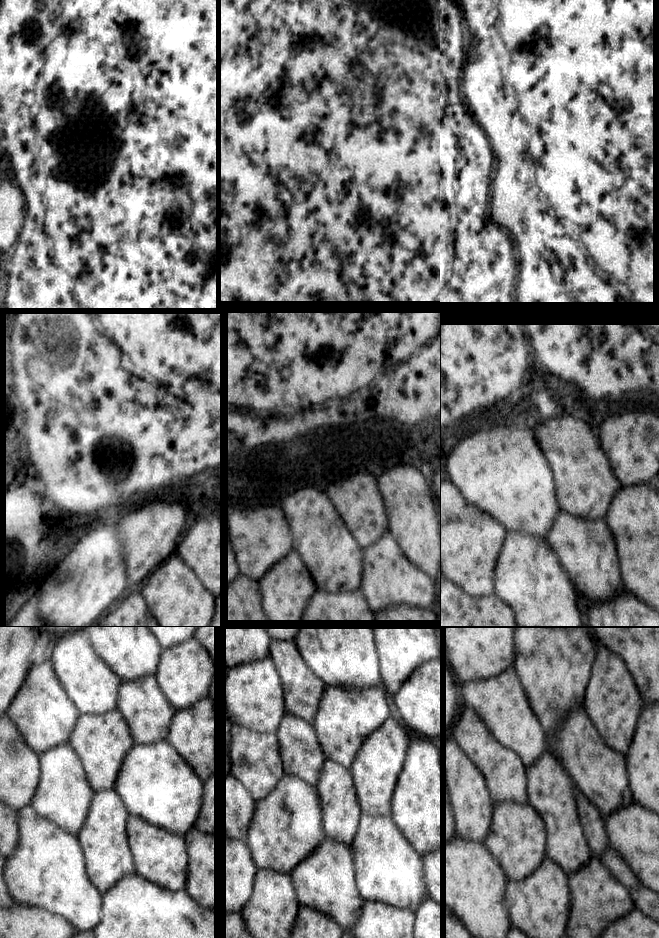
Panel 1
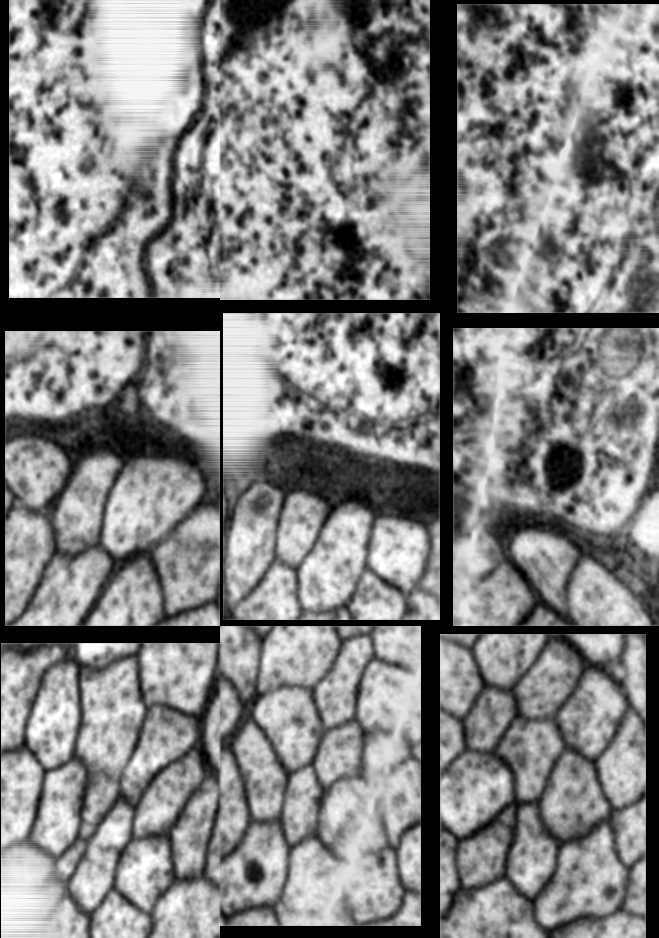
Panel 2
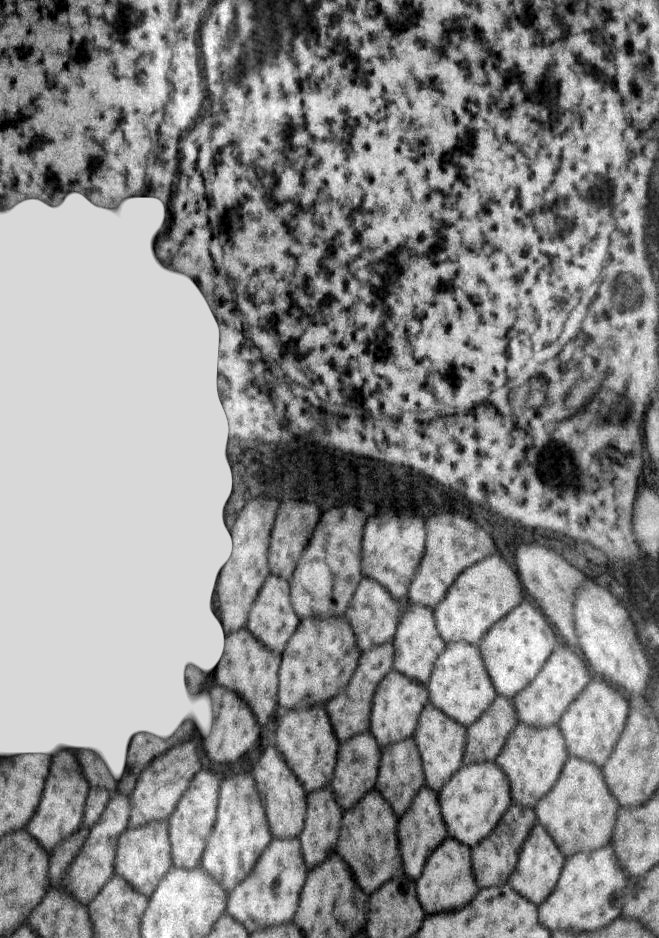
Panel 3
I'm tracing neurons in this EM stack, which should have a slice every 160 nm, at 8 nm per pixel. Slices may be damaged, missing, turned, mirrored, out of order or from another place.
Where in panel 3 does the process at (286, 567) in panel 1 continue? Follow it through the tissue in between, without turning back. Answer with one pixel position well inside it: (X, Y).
(373, 612)

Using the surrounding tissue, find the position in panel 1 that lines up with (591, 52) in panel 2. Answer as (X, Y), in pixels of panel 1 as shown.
(84, 34)

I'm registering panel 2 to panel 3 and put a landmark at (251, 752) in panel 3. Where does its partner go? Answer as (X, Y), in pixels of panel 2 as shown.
(230, 748)

